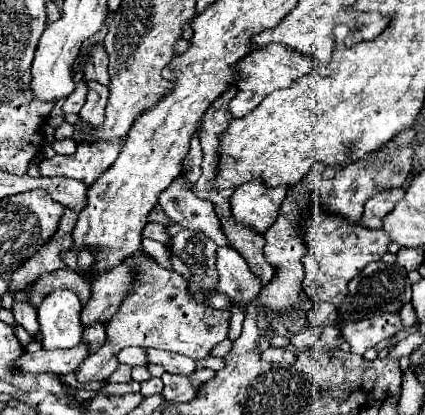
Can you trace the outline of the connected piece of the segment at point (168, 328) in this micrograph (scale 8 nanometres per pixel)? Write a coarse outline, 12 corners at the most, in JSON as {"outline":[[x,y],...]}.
{"outline":[[155,261],[79,365],[107,381],[129,346],[201,361],[227,339],[231,311],[193,301],[187,281]]}

